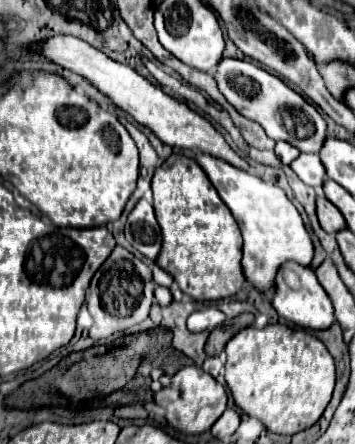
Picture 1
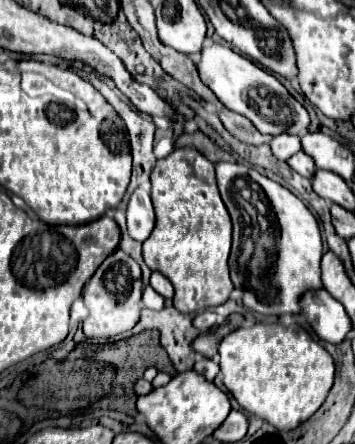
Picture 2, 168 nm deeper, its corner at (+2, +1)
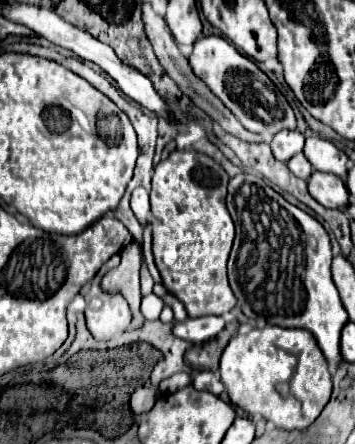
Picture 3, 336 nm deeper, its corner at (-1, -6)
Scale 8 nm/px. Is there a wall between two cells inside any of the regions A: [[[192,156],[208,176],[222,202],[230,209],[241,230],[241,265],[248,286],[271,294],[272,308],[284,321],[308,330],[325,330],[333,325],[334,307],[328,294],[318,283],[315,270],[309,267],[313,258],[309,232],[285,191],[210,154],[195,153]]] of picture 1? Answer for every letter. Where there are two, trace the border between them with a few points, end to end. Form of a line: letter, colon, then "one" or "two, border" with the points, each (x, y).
A: two, border (308, 266), (293, 260), (287, 260), (276, 271), (272, 293)

